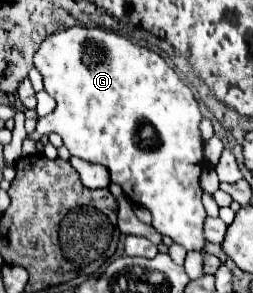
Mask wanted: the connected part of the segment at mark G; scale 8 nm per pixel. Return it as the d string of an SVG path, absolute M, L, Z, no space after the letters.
M73 26L47 36L35 54L35 68L43 74L45 92L55 98L57 108L39 120L31 138L39 140L43 134L57 132L73 156L105 166L111 174L111 182L121 184L131 202L141 204L151 212L153 228L157 232L169 236L187 252L203 252L203 222L207 216L199 184L205 162L203 136L199 130L203 116L191 90L181 82L175 70L153 50L133 44L121 34L87 26Z

